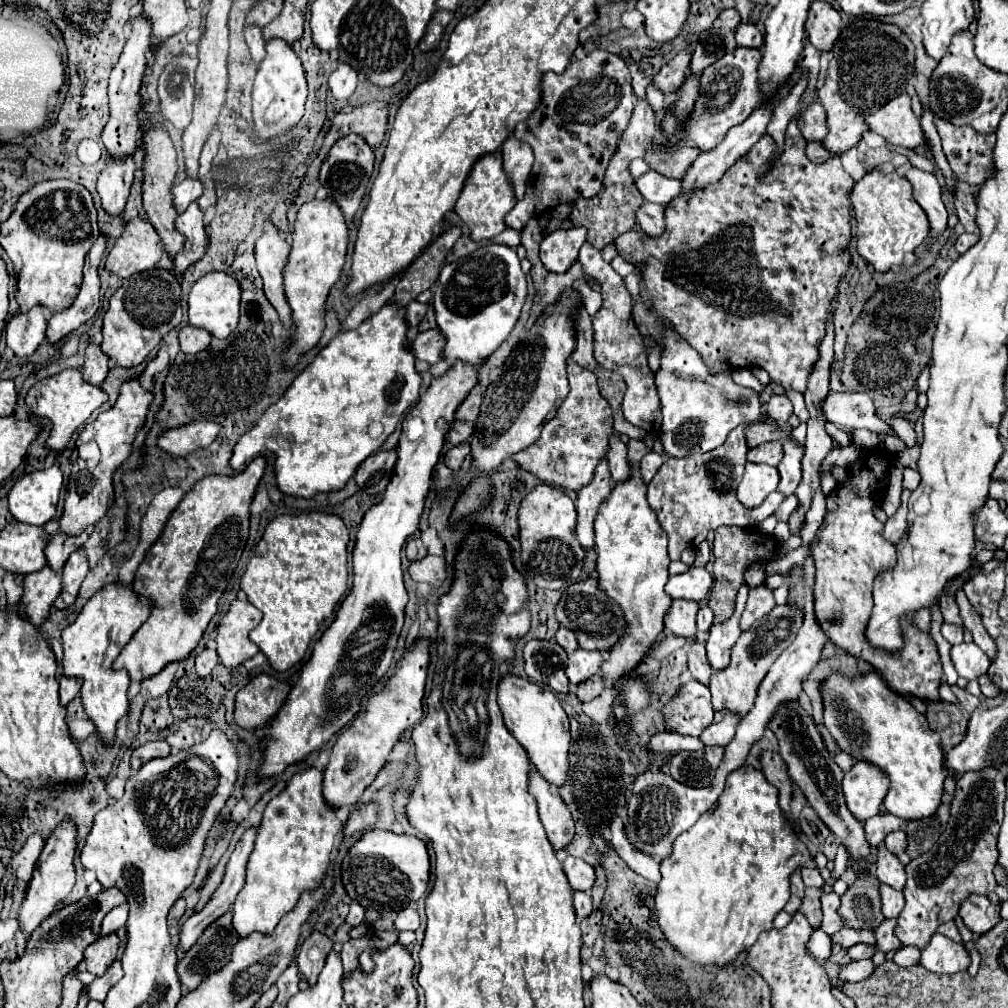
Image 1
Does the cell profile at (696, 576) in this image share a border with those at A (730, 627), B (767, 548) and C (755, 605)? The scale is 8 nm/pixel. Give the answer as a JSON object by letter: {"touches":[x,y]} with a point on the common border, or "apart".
{"A":"apart","B":{"touches":[711,584]},"C":"apart"}

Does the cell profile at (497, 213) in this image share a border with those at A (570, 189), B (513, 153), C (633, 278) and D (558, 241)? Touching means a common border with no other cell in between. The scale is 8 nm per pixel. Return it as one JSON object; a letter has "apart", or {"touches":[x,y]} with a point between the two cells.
{"A":{"touches":[508,213]},"B":{"touches":[507,176]},"C":"apart","D":"apart"}

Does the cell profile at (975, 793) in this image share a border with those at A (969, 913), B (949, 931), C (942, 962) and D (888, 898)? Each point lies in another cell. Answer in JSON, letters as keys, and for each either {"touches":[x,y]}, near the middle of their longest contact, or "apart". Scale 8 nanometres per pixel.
{"A":{"touches":[966,898]},"B":{"touches":[942,923]},"C":{"touches":[928,940]},"D":{"touches":[904,905]}}

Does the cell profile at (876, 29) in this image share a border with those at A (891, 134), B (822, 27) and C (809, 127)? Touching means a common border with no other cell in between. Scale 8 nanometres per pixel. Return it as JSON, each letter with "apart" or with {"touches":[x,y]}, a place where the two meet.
{"A":{"touches":[879,108]},"B":{"touches":[838,35]},"C":{"touches":[825,118]}}

